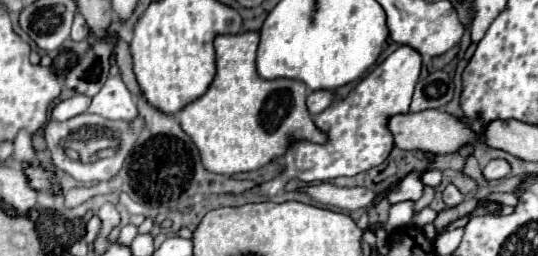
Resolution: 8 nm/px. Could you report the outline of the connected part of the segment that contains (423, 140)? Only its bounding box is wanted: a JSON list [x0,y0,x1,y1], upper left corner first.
[387,110,477,154]

